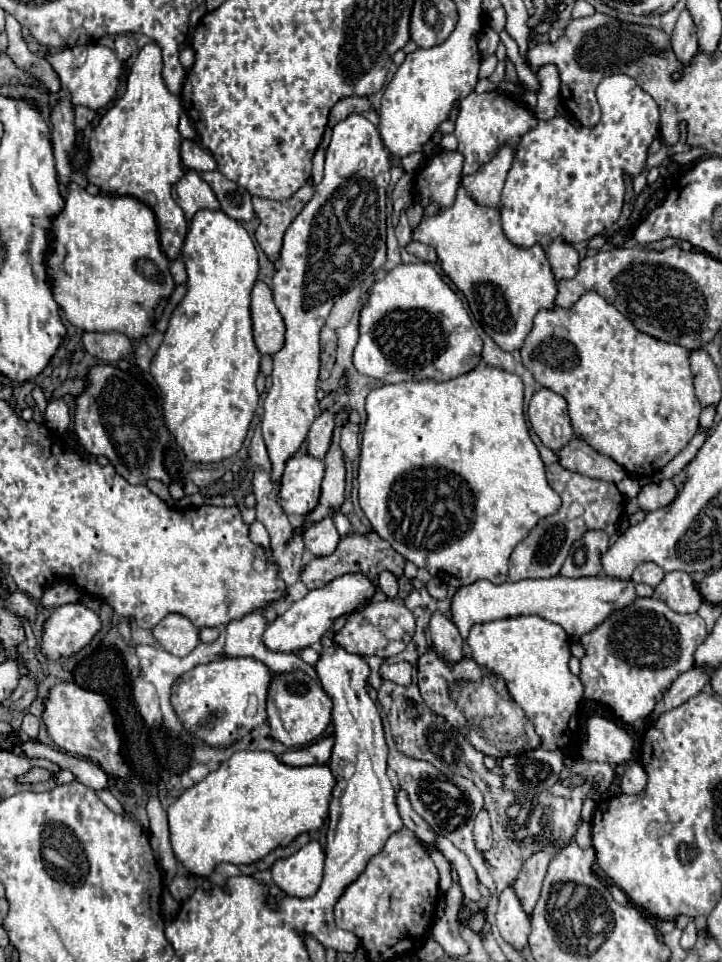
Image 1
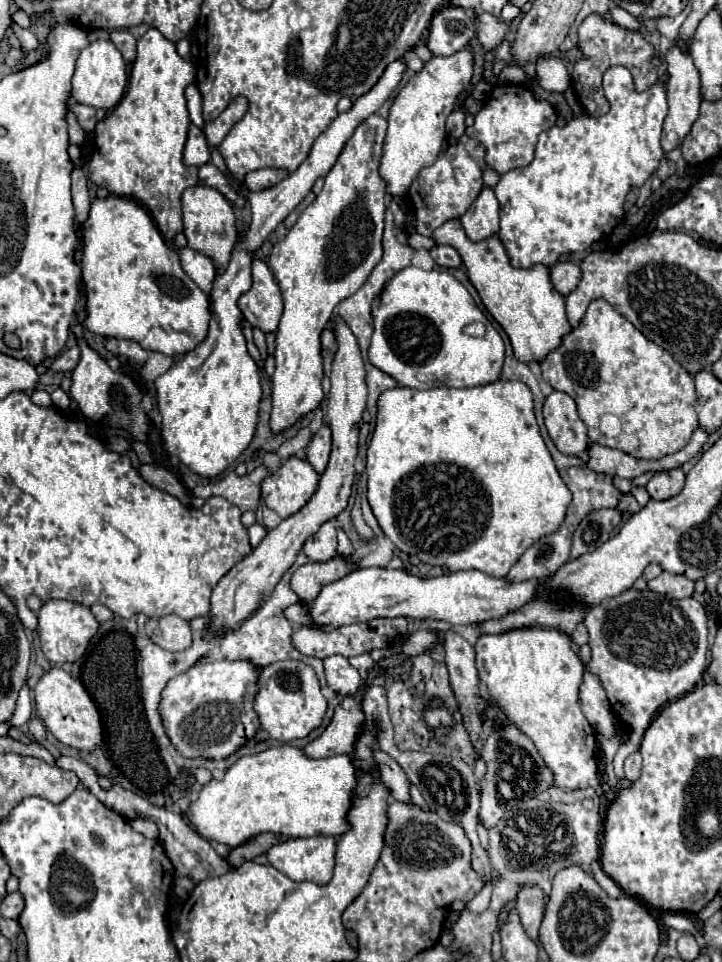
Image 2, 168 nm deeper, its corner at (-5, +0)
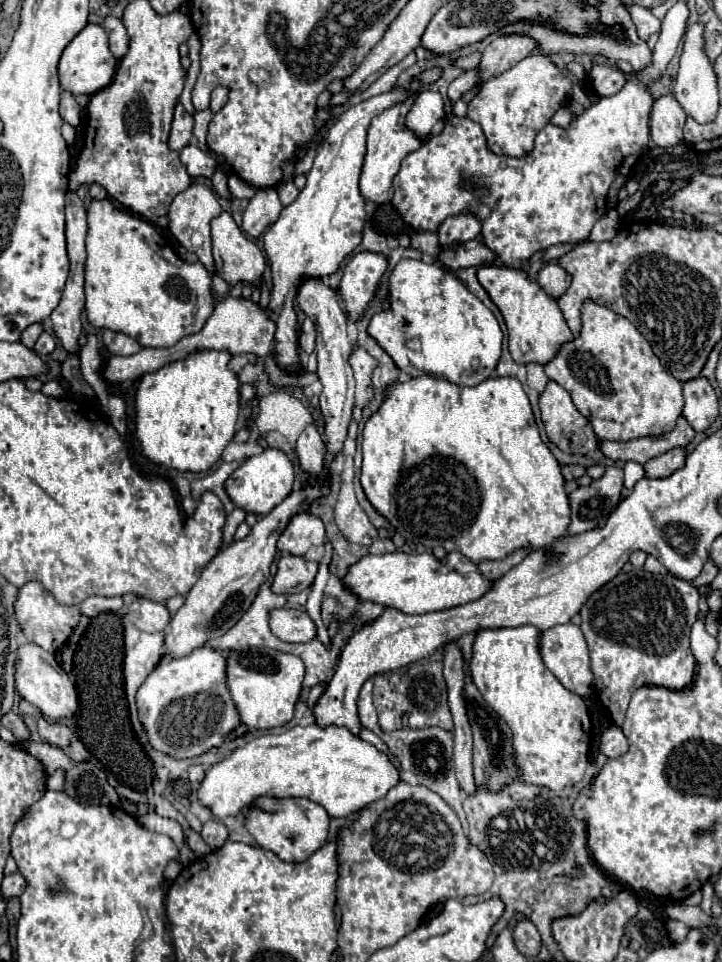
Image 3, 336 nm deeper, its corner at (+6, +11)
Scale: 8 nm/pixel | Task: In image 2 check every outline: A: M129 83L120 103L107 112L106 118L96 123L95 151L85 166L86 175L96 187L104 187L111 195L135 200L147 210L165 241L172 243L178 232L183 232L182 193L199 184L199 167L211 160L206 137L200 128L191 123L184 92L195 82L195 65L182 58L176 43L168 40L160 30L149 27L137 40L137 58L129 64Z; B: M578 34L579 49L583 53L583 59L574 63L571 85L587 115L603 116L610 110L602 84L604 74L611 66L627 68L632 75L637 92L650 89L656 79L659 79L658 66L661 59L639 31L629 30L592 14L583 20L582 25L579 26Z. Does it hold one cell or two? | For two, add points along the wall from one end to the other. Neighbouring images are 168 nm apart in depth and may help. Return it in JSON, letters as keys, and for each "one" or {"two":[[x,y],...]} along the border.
{"A":{"two":[[191,123],[187,129],[182,161],[186,165],[198,167]]},"B":"one"}

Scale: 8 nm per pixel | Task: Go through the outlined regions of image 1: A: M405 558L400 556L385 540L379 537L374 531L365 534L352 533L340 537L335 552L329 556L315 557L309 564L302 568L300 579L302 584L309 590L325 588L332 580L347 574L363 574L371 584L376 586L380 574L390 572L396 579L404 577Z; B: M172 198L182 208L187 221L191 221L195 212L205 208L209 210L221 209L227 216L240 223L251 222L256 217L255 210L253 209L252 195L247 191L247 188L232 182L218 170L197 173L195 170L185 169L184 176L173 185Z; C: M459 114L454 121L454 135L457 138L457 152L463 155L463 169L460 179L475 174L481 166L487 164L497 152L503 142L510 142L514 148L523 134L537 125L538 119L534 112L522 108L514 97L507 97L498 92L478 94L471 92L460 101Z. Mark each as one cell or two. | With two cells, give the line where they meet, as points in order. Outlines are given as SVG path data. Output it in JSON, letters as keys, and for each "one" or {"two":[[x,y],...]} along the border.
{"A":"one","B":{"two":[[200,173],[200,177],[214,193],[220,208]]},"C":"one"}

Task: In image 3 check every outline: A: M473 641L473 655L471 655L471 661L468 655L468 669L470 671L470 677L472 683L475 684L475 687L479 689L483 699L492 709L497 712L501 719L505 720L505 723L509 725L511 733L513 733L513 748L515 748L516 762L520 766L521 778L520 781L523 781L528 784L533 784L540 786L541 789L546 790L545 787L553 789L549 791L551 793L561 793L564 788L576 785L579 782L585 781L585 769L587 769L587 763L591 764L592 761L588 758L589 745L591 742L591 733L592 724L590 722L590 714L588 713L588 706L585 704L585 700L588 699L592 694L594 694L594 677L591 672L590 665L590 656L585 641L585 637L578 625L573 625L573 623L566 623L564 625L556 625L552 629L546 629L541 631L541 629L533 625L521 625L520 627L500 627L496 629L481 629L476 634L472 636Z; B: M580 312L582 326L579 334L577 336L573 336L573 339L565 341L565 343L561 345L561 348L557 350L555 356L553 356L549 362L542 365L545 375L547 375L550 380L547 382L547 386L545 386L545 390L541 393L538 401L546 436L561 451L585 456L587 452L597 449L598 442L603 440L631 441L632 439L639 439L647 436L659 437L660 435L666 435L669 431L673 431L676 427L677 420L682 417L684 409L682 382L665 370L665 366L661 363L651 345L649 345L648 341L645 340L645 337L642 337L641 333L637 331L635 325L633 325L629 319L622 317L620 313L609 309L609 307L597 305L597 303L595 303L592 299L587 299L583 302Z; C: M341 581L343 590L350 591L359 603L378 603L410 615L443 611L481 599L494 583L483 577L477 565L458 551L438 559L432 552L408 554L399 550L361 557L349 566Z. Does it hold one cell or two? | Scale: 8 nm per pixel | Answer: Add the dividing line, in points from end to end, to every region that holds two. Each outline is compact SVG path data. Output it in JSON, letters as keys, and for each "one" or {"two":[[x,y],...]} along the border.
{"A":{"two":[[542,632],[540,634],[539,646],[542,661],[546,668],[566,688],[584,700]]},"B":{"two":[[550,380],[554,380],[568,393],[574,406],[592,426],[598,441]]},"C":"one"}

